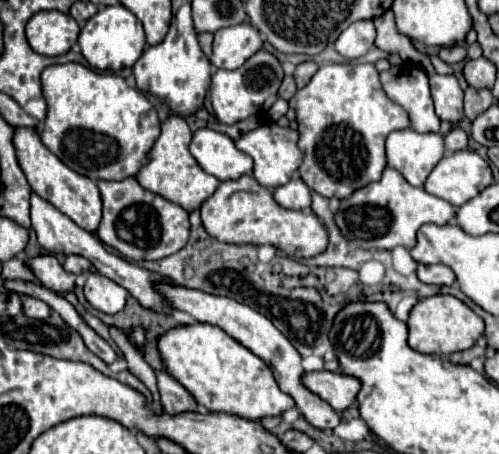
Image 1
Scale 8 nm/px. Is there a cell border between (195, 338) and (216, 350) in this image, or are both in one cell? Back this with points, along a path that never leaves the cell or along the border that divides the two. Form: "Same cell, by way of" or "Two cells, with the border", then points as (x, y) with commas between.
Same cell, by way of (198, 332)

